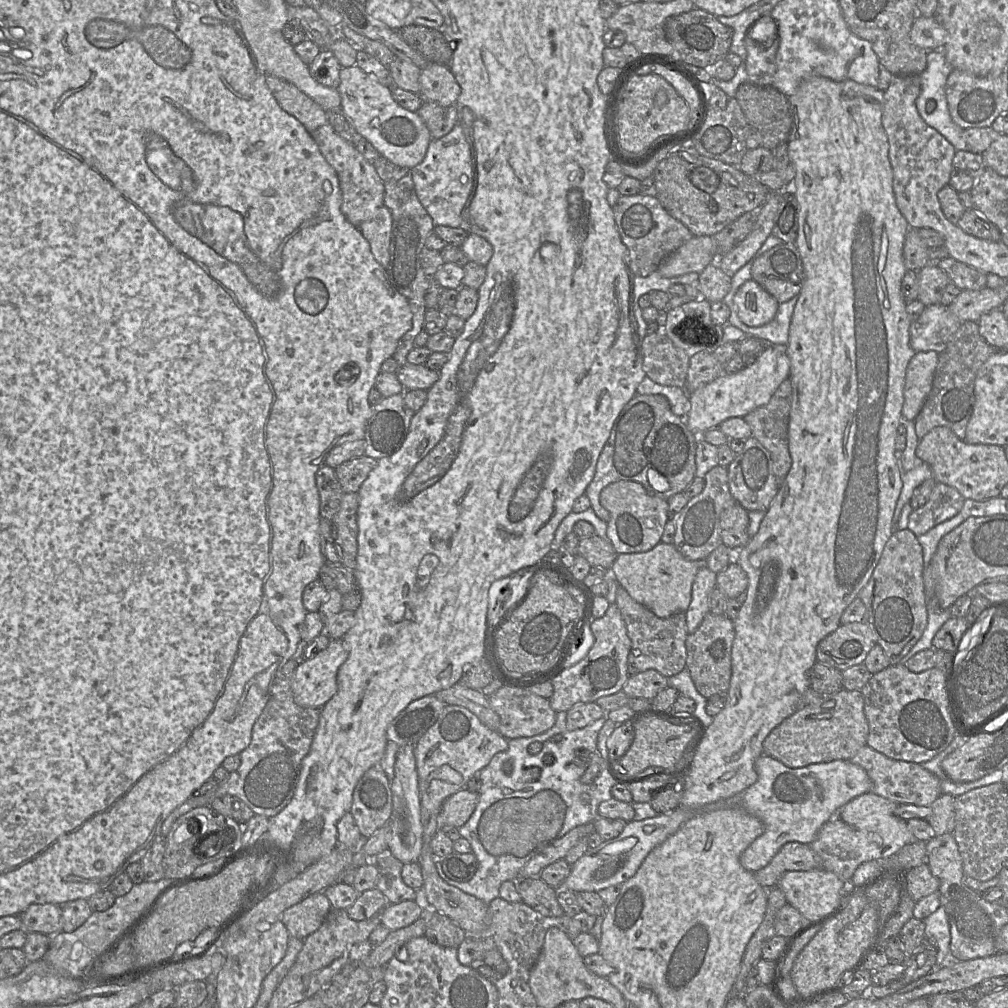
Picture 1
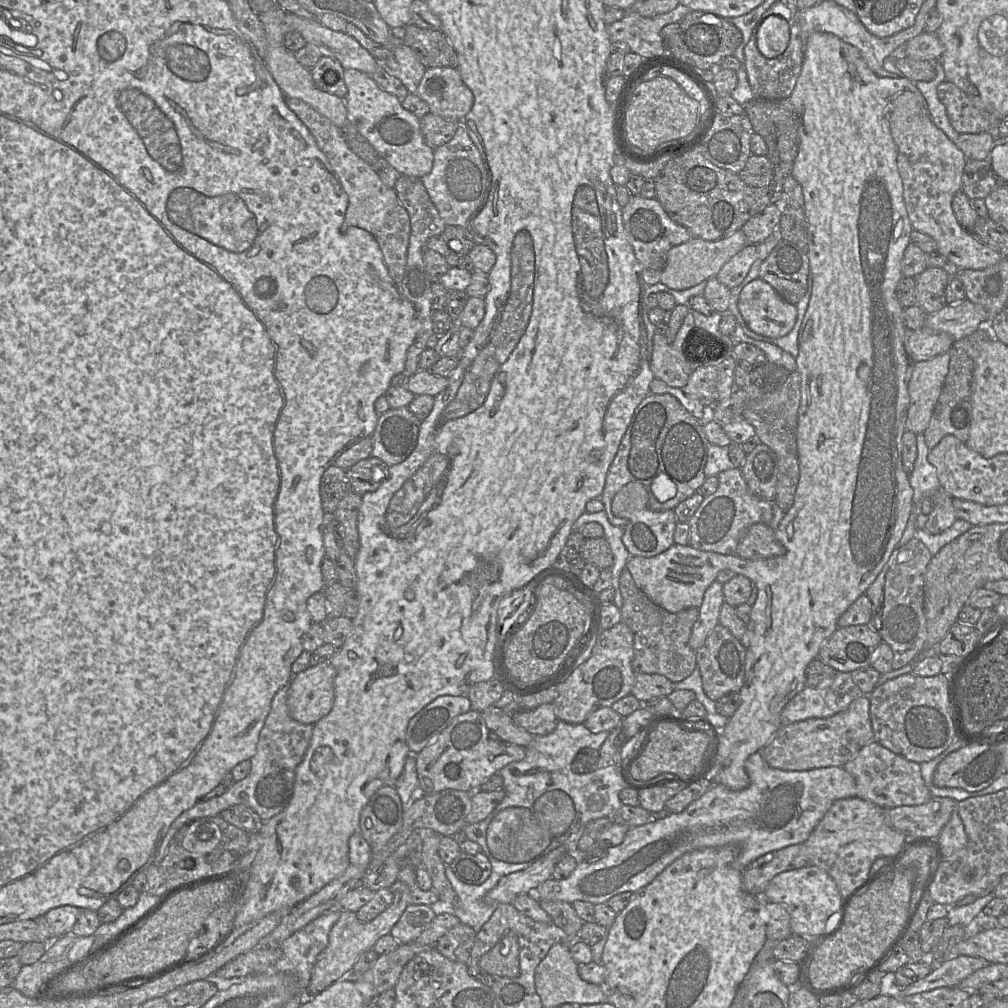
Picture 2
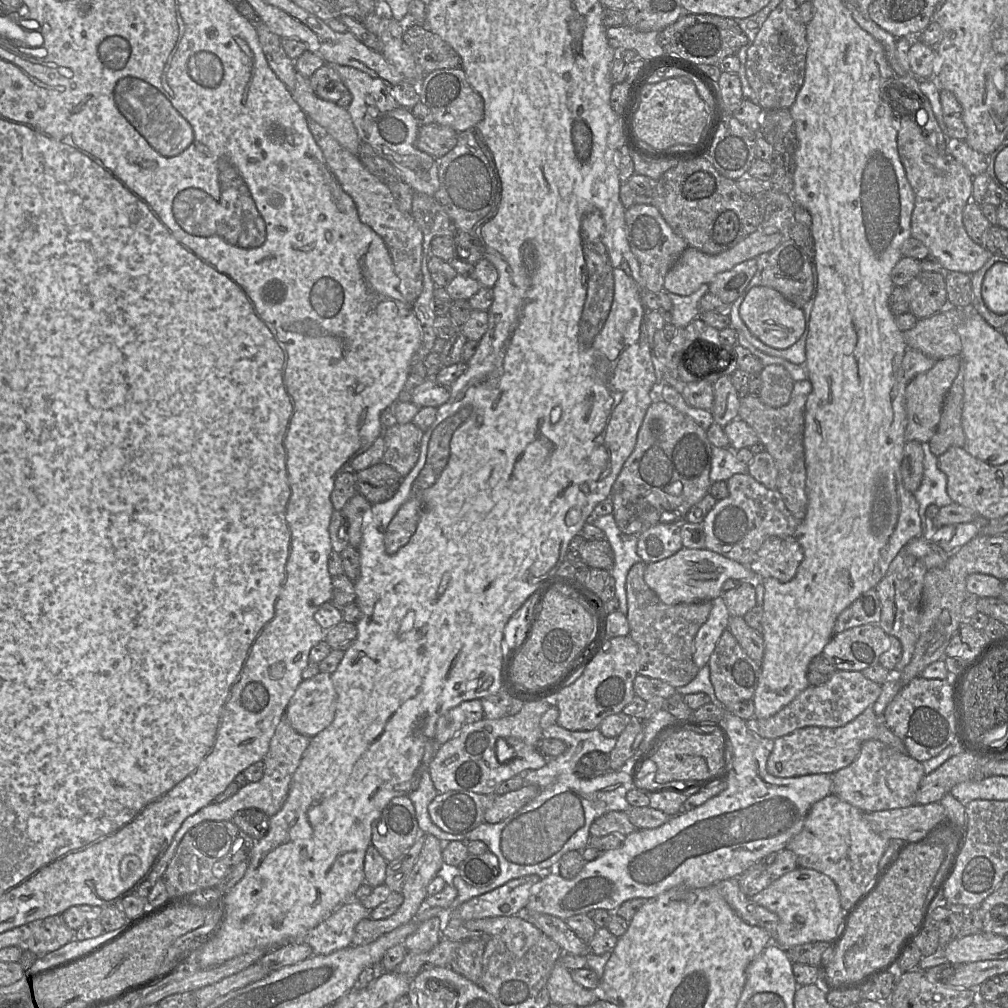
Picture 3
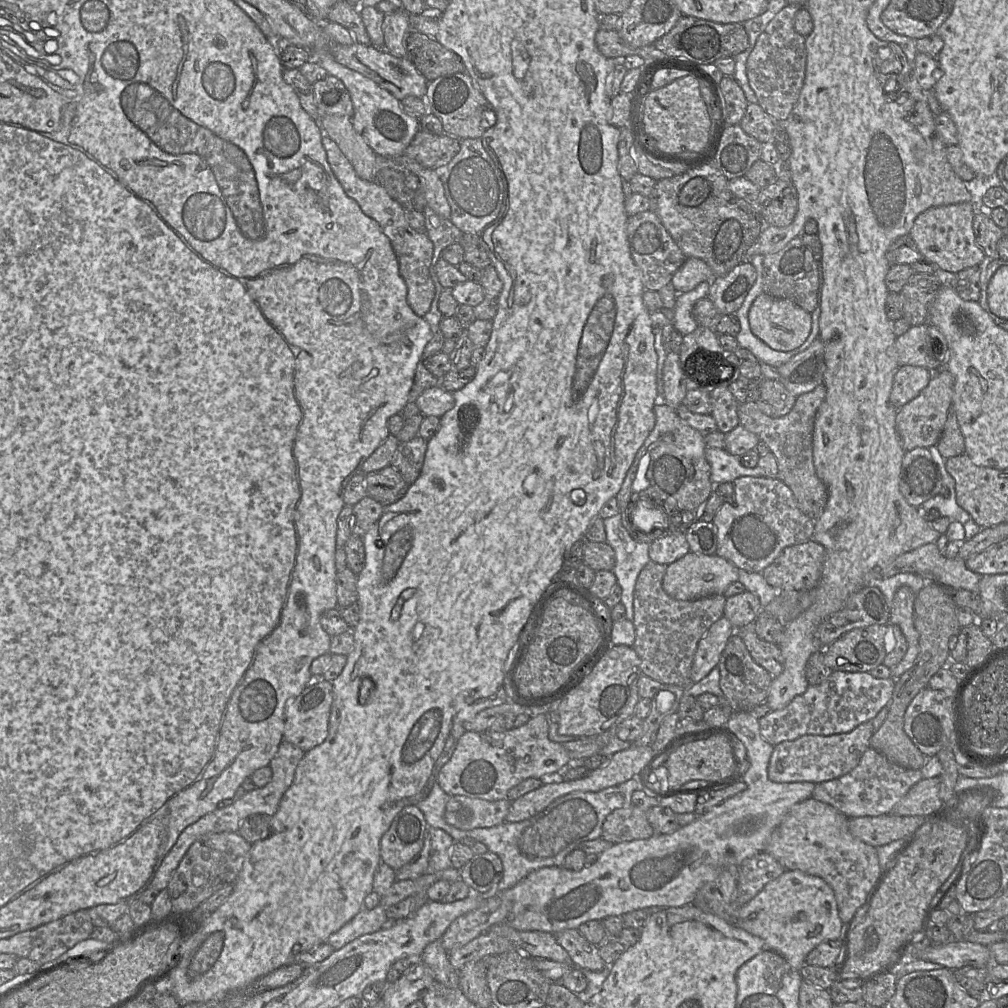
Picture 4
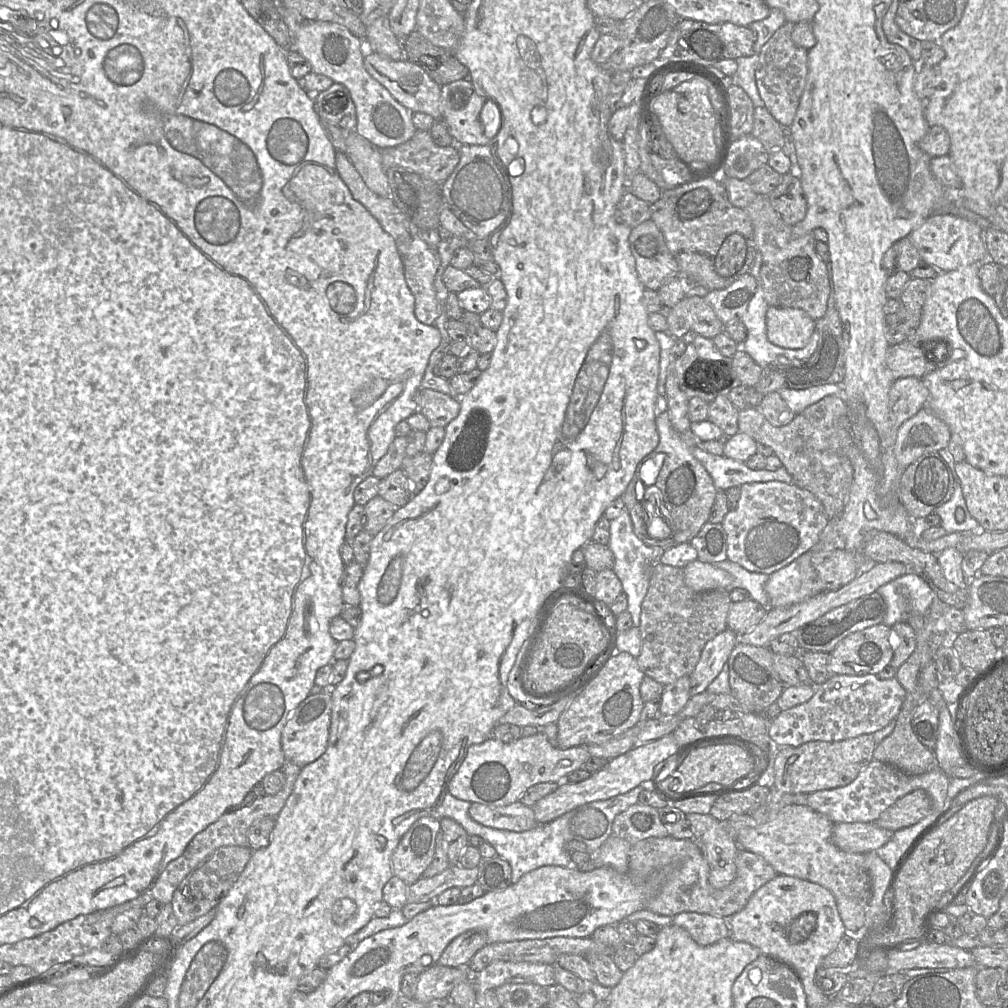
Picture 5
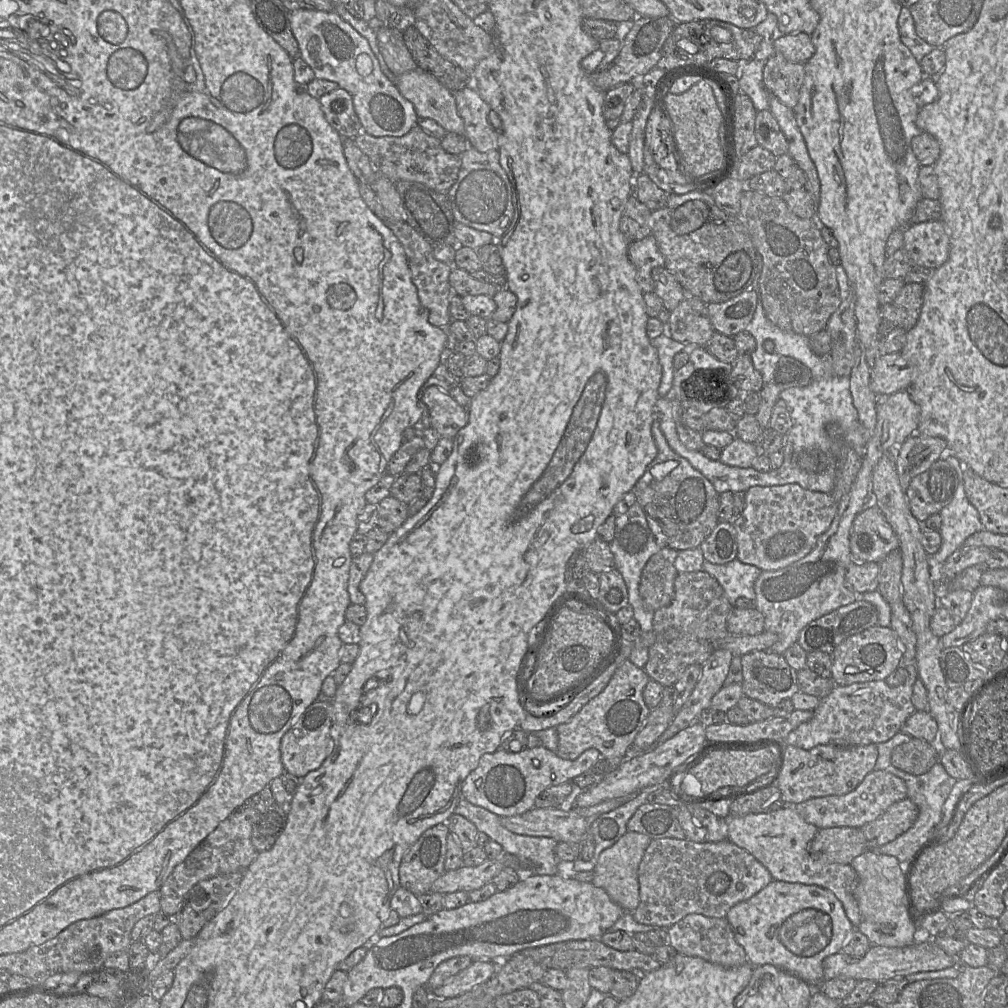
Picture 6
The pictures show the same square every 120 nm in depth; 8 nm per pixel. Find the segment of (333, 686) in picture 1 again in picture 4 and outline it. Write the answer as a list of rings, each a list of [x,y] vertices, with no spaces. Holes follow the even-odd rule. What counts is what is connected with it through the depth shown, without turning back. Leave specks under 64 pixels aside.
[[[321,678],[311,682],[294,697],[285,711],[283,740],[307,752],[328,735],[333,702],[332,684]]]

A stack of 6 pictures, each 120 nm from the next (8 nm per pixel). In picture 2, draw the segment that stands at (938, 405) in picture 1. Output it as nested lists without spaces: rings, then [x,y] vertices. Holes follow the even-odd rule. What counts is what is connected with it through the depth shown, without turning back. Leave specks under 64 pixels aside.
[[[986,327],[954,341],[950,350],[949,369],[941,393],[935,405],[929,425],[924,431],[924,438],[929,451],[946,435],[953,435],[965,443],[969,437],[972,420],[971,384],[979,348],[990,337]]]

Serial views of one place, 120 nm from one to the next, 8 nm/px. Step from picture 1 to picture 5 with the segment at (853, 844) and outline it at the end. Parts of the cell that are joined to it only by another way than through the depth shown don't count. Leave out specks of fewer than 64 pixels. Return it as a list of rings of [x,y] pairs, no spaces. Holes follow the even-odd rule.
[[[807,805],[783,807],[769,821],[743,827],[736,832],[738,846],[763,857],[778,875],[794,876],[817,883],[835,897],[846,931],[857,935],[865,929],[865,914],[872,897],[870,878],[865,868],[865,853],[848,853],[831,842],[834,823]]]

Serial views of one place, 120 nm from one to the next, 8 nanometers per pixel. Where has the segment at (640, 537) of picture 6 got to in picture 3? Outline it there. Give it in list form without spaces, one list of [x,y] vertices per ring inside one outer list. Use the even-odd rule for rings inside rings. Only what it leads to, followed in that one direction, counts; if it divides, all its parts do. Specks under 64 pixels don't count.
[[[613,514],[597,517],[591,515],[588,523],[595,525],[605,533],[605,539],[614,552],[614,565],[610,575],[615,579],[615,597],[619,601],[619,611],[628,612],[626,578],[630,568],[641,558],[637,554],[638,535],[624,534],[617,526]]]

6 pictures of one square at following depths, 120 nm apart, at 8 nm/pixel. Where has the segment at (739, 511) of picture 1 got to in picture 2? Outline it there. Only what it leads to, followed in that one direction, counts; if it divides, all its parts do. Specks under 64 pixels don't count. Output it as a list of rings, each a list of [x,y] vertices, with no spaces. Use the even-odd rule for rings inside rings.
[[[756,523],[749,526],[739,540],[736,555],[749,560],[783,556],[784,545],[776,538],[775,530],[767,524]]]

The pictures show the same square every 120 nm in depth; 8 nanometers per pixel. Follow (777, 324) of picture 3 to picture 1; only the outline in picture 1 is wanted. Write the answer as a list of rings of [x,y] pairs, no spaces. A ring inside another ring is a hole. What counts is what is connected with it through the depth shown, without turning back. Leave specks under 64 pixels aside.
[[[753,279],[745,282],[736,292],[734,303],[739,319],[749,327],[770,323],[776,316],[779,303]]]

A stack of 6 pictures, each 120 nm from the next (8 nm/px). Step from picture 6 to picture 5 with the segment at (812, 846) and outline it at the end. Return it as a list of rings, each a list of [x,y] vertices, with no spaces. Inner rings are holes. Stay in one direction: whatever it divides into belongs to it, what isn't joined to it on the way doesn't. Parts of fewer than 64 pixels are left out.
[[[840,822],[833,825],[831,842],[848,853],[868,853],[886,844],[893,834],[874,822]]]

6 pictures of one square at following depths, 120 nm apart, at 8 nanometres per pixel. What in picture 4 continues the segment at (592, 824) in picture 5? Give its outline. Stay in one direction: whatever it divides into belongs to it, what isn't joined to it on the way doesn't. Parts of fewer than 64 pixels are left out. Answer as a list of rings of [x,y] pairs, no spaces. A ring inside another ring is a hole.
[[[634,776],[630,780],[598,792],[576,791],[554,800],[544,810],[521,822],[504,822],[488,828],[460,830],[449,825],[444,819],[449,795],[436,782],[428,796],[418,803],[418,807],[428,826],[447,832],[455,842],[464,838],[473,838],[483,843],[490,852],[499,856],[503,864],[503,877],[496,890],[504,891],[514,887],[531,872],[543,867],[562,867],[565,857],[578,849],[581,843],[601,838],[602,826],[606,817],[614,810],[629,808],[632,805],[632,794],[644,789],[643,777]]]

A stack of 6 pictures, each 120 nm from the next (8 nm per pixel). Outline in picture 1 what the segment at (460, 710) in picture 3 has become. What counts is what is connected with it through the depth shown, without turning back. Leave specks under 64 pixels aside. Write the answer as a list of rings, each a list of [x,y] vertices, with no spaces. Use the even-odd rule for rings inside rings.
[[[427,695],[412,701],[387,727],[388,741],[398,746],[415,746],[423,734],[436,722],[447,704]]]

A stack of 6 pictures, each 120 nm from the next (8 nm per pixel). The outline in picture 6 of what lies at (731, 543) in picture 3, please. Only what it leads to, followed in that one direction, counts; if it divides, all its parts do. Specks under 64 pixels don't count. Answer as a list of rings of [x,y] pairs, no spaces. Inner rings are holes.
[[[798,484],[751,487],[745,491],[745,508],[742,514],[732,523],[737,533],[737,559],[762,571],[785,568],[804,558],[815,548],[818,537],[829,529],[837,510],[838,503],[831,494],[806,490]]]

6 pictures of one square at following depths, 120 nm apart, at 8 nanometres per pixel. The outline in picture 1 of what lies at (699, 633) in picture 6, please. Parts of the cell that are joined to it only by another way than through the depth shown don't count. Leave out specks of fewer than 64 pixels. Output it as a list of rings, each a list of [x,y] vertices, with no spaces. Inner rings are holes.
[[[618,585],[616,591],[616,605],[622,615],[627,634],[632,643],[627,659],[629,676],[648,669],[654,669],[667,678],[678,674],[686,668],[686,638],[688,631],[685,612],[668,618],[660,618],[635,601],[620,585]]]

